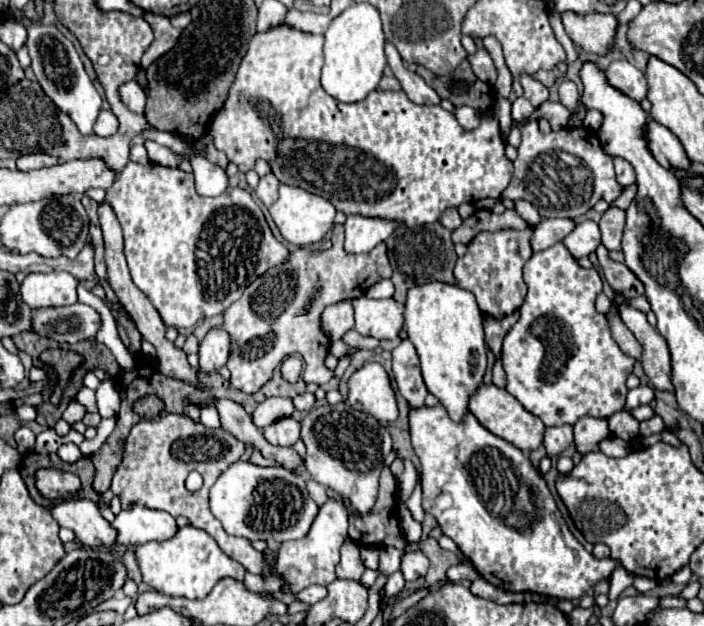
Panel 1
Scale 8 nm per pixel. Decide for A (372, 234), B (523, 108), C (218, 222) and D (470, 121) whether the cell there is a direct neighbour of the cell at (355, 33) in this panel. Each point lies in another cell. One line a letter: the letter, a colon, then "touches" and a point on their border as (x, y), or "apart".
A: apart
B: apart
C: apart
D: apart

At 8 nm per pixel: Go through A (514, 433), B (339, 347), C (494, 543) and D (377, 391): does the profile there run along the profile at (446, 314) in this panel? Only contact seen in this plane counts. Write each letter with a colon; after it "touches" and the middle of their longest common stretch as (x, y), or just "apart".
A: touches (472, 393)
B: apart
C: touches (449, 415)
D: apart

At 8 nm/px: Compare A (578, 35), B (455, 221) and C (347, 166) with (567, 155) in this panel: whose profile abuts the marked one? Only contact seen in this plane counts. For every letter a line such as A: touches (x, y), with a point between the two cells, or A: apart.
A: apart
B: apart
C: touches (510, 180)

